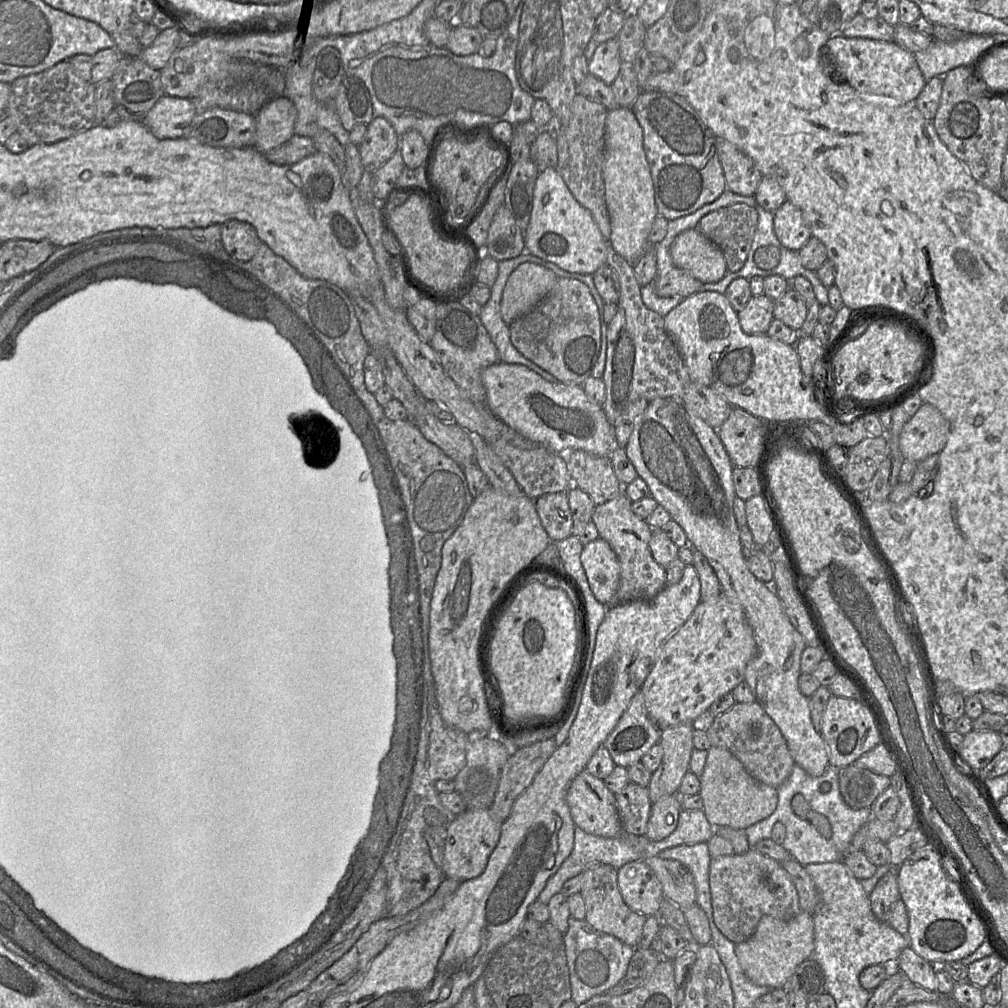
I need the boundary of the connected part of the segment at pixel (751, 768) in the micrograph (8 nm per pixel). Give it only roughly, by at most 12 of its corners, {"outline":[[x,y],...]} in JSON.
{"outline":[[756,701],[736,702],[706,732],[757,781],[779,787],[795,764]]}

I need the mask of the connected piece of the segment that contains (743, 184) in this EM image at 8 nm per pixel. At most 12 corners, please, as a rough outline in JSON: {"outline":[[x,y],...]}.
{"outline":[[724,138],[715,143],[726,188],[754,196],[763,175]]}

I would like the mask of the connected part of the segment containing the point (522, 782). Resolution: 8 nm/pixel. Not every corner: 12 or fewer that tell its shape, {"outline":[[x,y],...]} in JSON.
{"outline":[[554,738],[519,748],[504,765],[489,812],[506,821],[556,750]]}

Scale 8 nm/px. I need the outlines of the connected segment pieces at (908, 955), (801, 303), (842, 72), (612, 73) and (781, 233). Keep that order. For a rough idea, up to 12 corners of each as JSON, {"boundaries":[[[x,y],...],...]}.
{"boundaries":[[[910,946],[896,963],[909,981],[937,991],[936,967]],[[793,288],[774,301],[774,319],[800,330],[808,306]],[[835,34],[836,74],[859,92],[914,103],[926,84],[894,41]],[[614,38],[598,45],[590,75],[611,85],[622,64]],[[789,200],[774,212],[774,232],[797,252],[812,237]]]}

